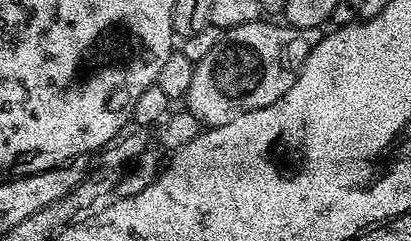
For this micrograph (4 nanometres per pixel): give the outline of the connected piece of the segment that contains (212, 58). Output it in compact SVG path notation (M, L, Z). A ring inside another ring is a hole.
M259 20L240 24L236 28L225 31L222 39L204 56L204 60L194 63L192 80L188 84L188 92L184 99L185 109L206 128L229 126L234 123L236 116L244 116L244 112L252 112L260 108L268 108L280 100L293 88L298 80L302 66L310 50L318 43L318 30L298 30L294 26Z

